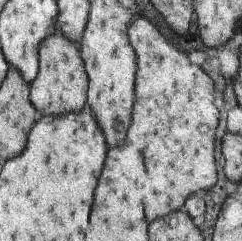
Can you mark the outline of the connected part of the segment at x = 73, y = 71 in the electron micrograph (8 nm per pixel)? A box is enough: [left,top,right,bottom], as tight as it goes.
[28,31,87,116]

